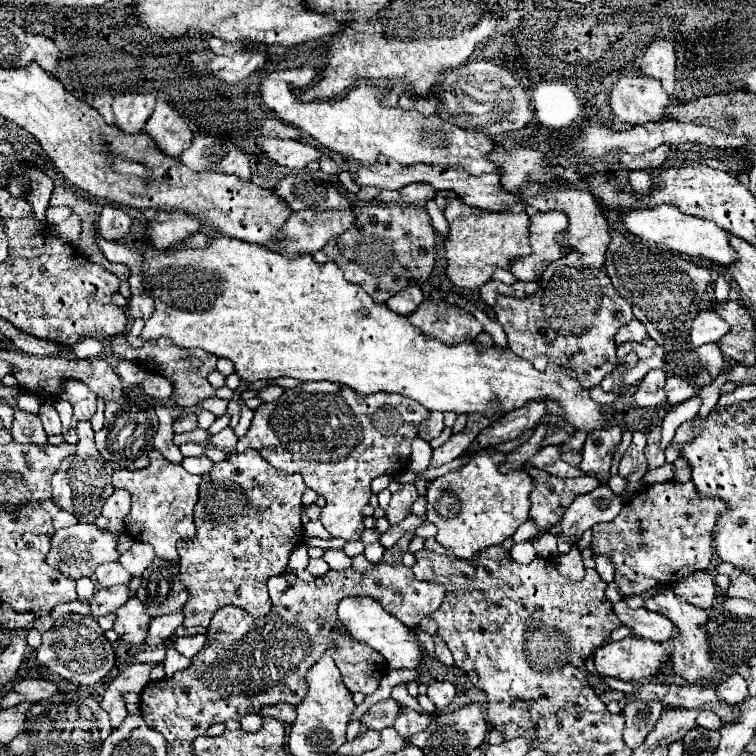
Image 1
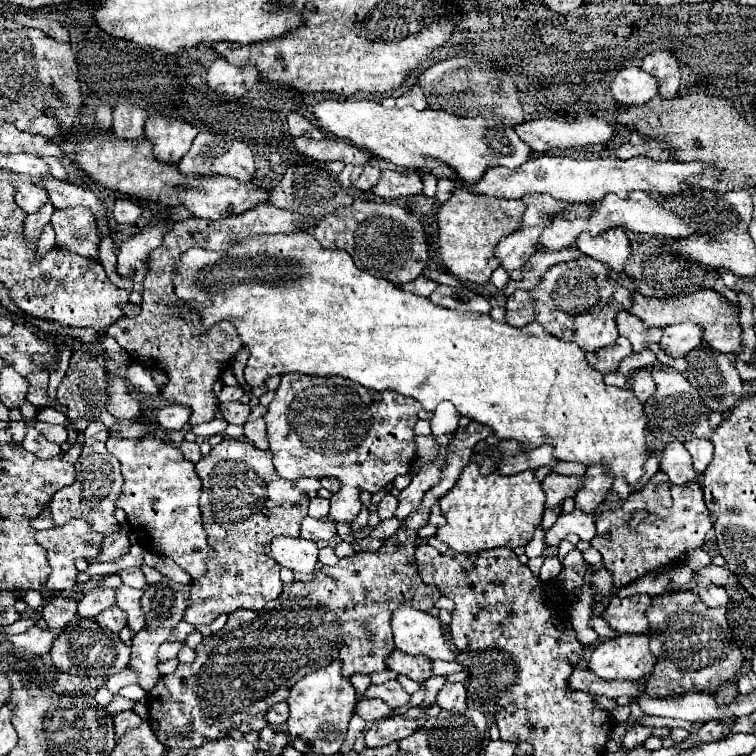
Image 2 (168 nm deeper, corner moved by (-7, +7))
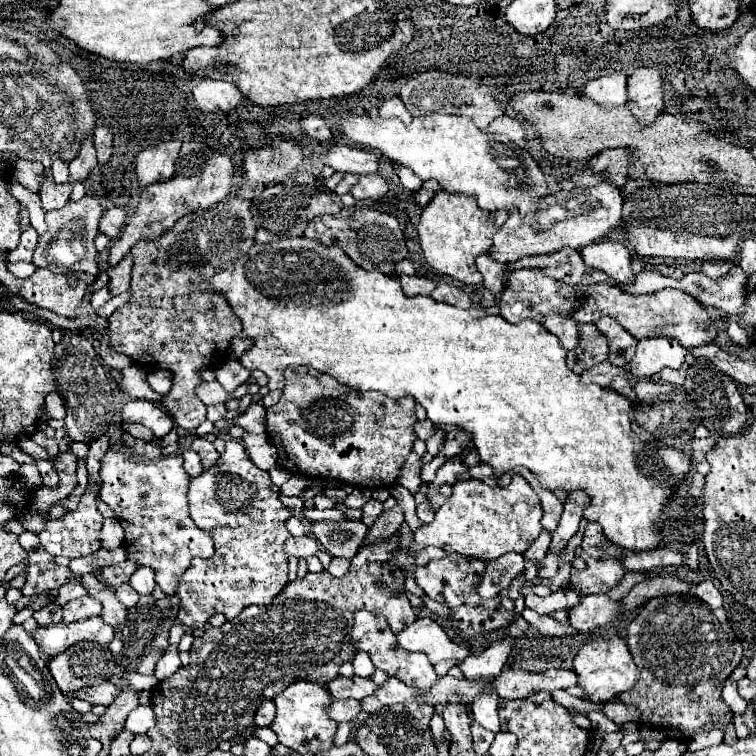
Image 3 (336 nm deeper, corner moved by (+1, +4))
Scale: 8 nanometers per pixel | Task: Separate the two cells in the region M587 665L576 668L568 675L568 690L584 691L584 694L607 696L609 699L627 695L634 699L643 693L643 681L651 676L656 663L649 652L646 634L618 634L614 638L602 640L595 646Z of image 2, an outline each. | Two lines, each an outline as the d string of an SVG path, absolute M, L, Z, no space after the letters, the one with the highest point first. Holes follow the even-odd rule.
M618 634L614 638L602 640L595 646L586 667L603 680L616 682L640 682L651 676L656 663L649 652L649 639L646 634Z
M576 668L568 675L568 690L584 691L584 694L607 696L609 699L627 695L634 699L643 693L643 685L640 682L606 681L597 677L589 668Z

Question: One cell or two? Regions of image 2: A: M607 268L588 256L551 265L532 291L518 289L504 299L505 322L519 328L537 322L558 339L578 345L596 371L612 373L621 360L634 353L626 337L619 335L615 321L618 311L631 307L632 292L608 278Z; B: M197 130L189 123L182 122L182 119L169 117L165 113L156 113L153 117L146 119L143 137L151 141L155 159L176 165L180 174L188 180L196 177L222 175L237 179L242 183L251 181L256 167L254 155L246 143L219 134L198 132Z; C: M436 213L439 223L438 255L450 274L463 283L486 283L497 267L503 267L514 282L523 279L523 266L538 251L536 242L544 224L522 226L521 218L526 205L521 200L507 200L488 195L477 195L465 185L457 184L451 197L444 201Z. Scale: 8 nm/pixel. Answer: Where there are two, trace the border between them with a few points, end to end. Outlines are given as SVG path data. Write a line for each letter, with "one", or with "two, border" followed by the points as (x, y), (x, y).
A: two, border (619, 335), (612, 343), (586, 354)
B: two, border (198, 132), (188, 149), (176, 166)
C: two, border (521, 226), (514, 232), (506, 234), (494, 247), (493, 254), (500, 265)

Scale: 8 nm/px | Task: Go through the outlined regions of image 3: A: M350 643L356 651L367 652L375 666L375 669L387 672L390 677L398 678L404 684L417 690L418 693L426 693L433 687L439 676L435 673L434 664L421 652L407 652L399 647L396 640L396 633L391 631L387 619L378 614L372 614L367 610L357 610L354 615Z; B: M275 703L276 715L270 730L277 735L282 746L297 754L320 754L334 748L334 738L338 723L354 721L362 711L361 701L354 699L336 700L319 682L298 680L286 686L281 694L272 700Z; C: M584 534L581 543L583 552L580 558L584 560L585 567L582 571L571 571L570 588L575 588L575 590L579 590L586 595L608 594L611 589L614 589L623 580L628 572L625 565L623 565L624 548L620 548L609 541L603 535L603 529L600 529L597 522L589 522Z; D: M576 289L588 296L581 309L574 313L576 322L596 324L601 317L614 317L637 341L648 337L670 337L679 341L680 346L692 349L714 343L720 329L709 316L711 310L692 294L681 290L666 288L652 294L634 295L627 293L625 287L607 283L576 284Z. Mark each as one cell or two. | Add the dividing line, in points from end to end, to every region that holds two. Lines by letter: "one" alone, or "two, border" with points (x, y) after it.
A: one
B: two, border (335, 699), (327, 707), (327, 714), (337, 723)
C: one
D: one

